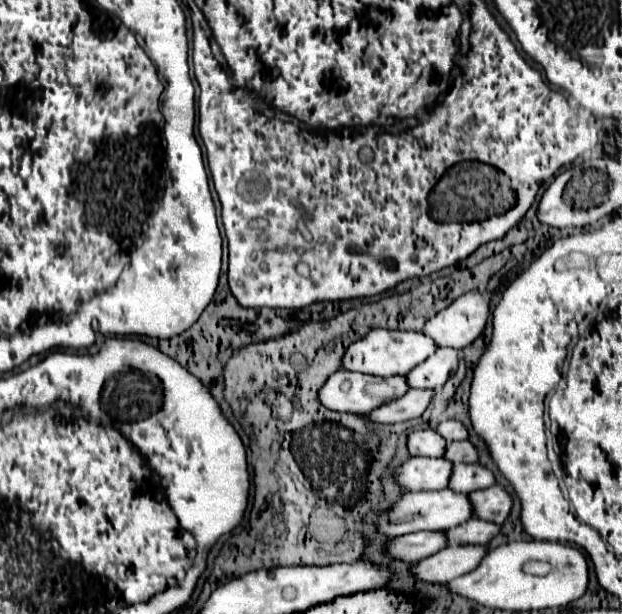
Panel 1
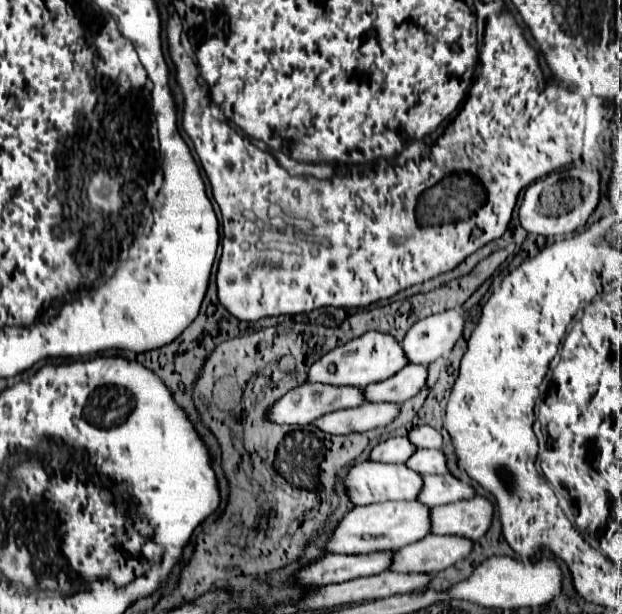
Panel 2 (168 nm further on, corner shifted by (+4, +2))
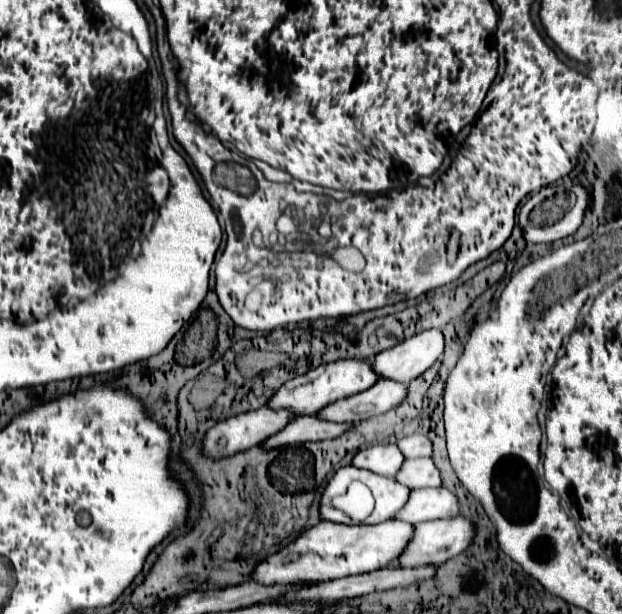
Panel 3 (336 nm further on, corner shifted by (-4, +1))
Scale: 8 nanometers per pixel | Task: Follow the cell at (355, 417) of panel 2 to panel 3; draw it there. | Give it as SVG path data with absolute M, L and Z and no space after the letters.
M317 415L297 417L287 429L273 435L273 439L263 441L265 447L279 447L291 443L305 443L305 441L323 441L323 439L337 439L339 435L353 429L357 423L335 423L319 419Z

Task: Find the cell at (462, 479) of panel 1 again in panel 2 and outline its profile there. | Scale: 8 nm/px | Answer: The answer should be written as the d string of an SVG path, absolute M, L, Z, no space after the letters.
M445 474L445 476L425 476L423 490L419 492L417 500L423 502L427 508L435 508L459 500L469 500L473 496L475 492L471 486L467 486L465 482L457 480L451 474Z

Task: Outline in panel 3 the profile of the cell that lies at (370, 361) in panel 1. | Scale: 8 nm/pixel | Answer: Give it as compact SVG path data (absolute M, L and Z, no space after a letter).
M359 357L339 359L335 363L319 365L319 367L311 369L311 371L307 371L305 375L299 375L295 379L287 381L271 397L269 407L273 407L273 409L279 409L279 407L293 409L297 413L297 417L301 417L301 415L313 415L313 413L321 411L323 407L335 403L337 399L343 399L343 397L349 397L349 395L355 395L355 393L365 391L367 387L375 385L379 379L381 379L381 375L373 369L371 361L365 361L365 359L359 359Z

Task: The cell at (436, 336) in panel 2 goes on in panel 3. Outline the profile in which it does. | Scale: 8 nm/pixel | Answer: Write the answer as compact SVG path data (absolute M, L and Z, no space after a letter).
M441 329L421 331L393 349L381 351L375 355L373 365L381 377L389 377L395 381L413 381L423 371L427 371L445 349L445 337Z

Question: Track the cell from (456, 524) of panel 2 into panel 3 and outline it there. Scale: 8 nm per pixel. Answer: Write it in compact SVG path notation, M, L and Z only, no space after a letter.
M465 515L451 519L435 519L415 525L415 535L407 545L407 551L395 561L403 567L415 567L415 563L445 563L447 559L463 553L475 539L475 523Z

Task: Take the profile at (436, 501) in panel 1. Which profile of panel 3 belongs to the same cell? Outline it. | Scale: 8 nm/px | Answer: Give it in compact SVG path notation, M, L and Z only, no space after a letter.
M387 519L377 525L345 525L333 521L321 521L305 531L281 553L267 557L253 573L257 583L319 583L341 579L347 575L375 571L393 563L409 545L415 527L401 519Z

